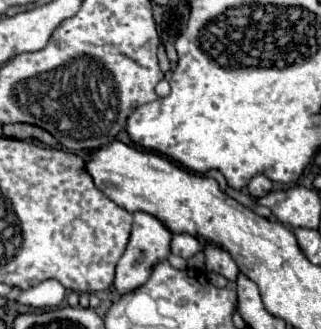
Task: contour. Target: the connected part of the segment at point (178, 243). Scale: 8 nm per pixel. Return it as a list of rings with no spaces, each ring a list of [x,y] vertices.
[[[172,235],[172,243],[170,243],[170,251],[182,259],[190,259],[194,257],[198,251],[202,249],[200,241],[192,235]]]

